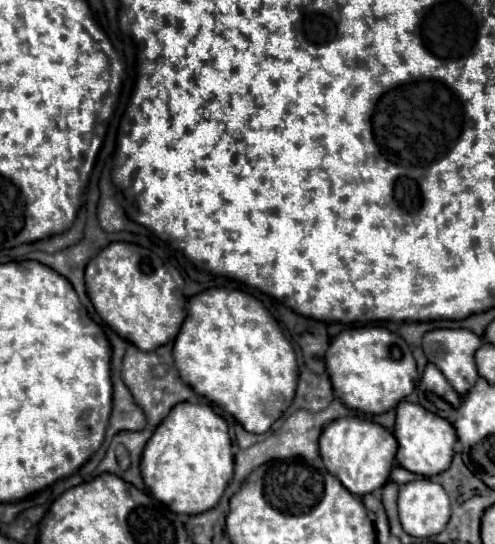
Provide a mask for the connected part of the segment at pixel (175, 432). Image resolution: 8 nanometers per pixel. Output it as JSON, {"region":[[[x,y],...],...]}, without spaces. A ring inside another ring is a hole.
{"region":[[[182,402],[154,430],[142,454],[142,478],[156,500],[178,514],[202,514],[214,508],[234,474],[228,424],[208,404]]]}

